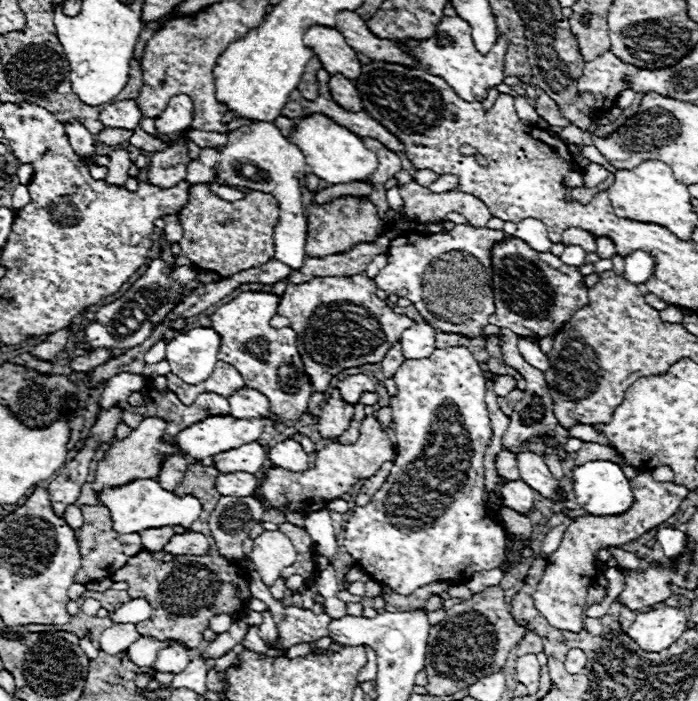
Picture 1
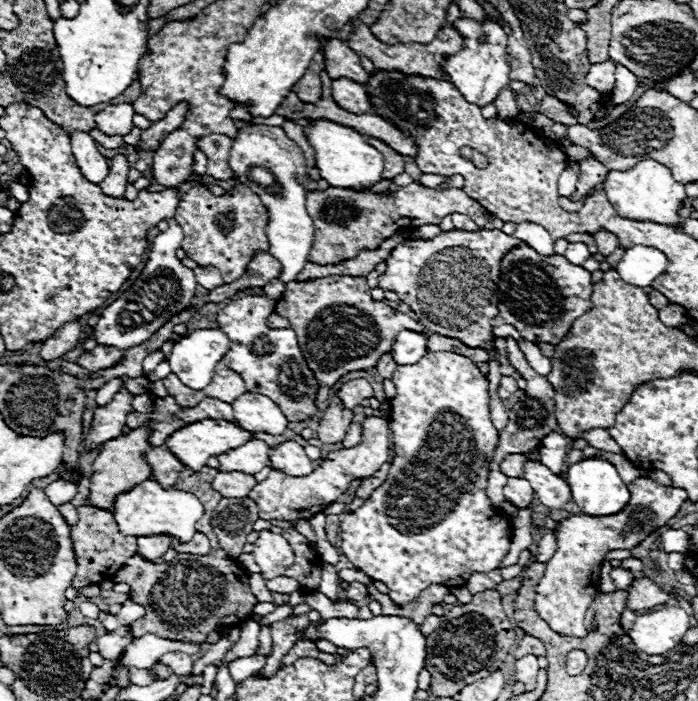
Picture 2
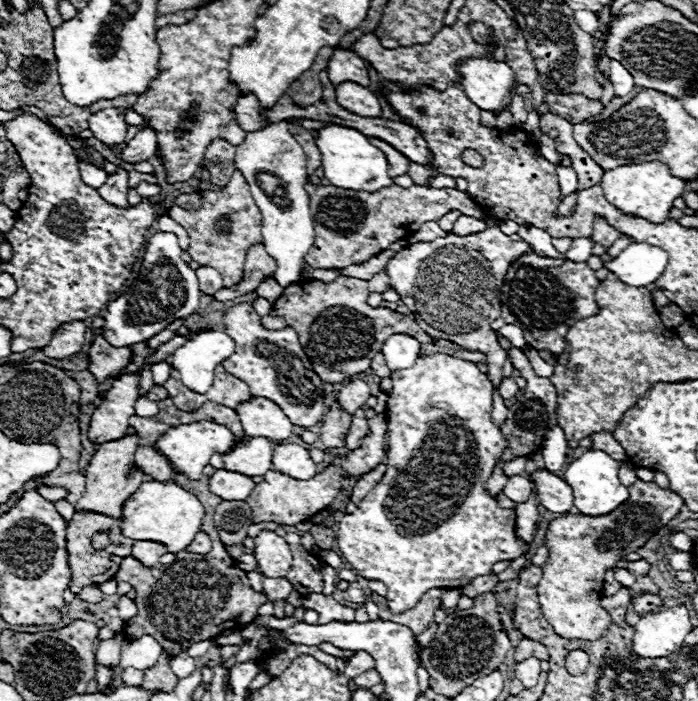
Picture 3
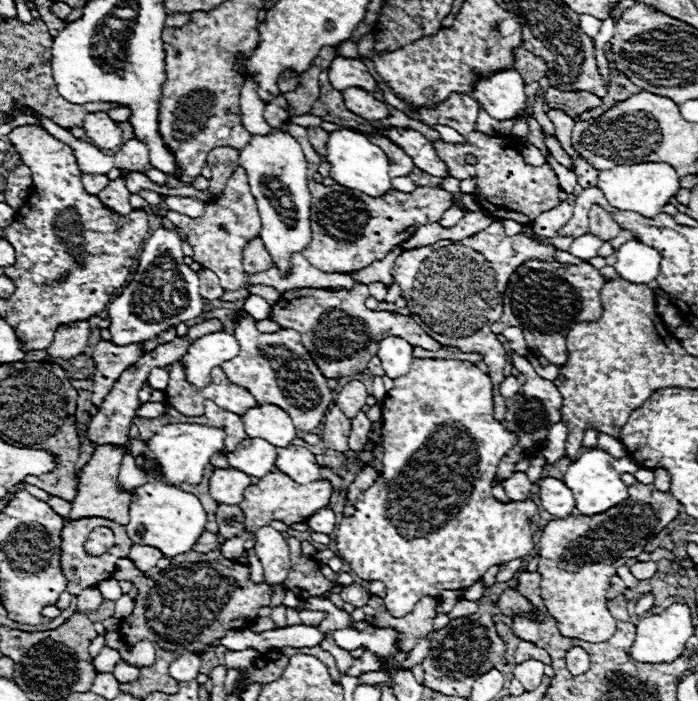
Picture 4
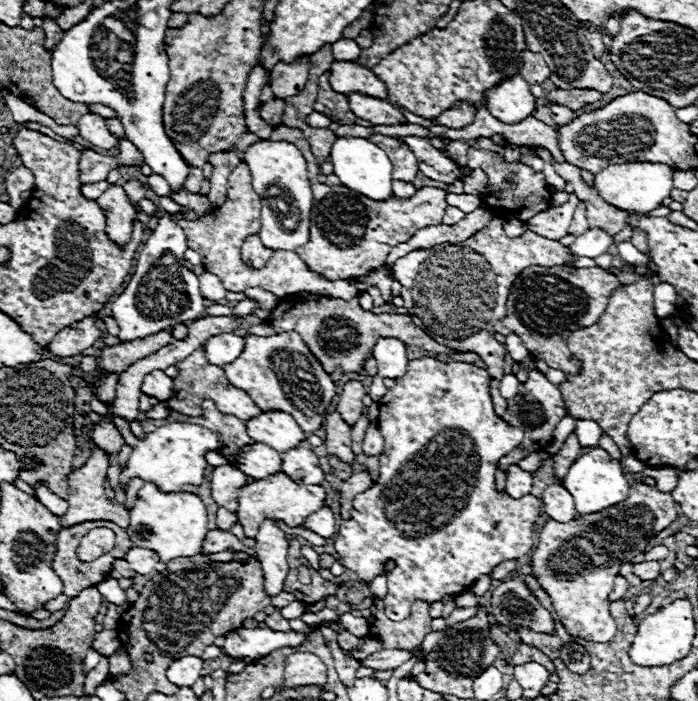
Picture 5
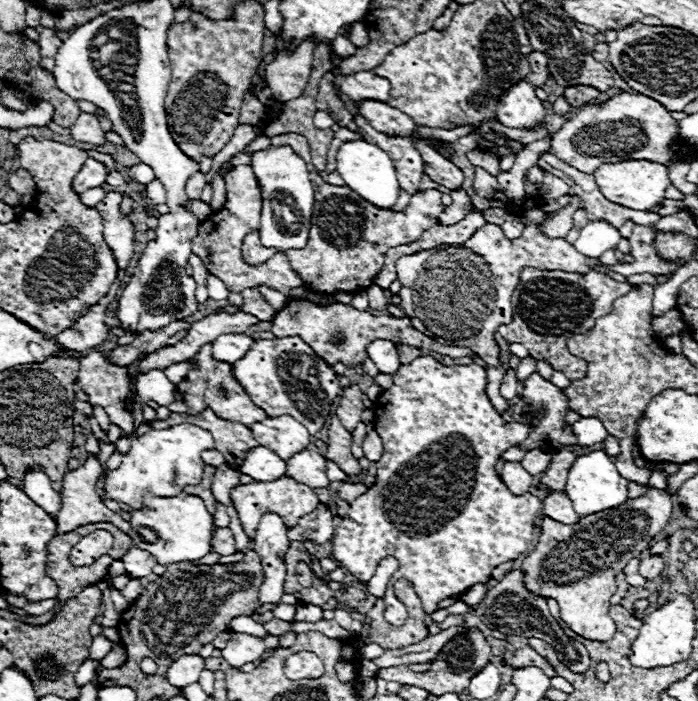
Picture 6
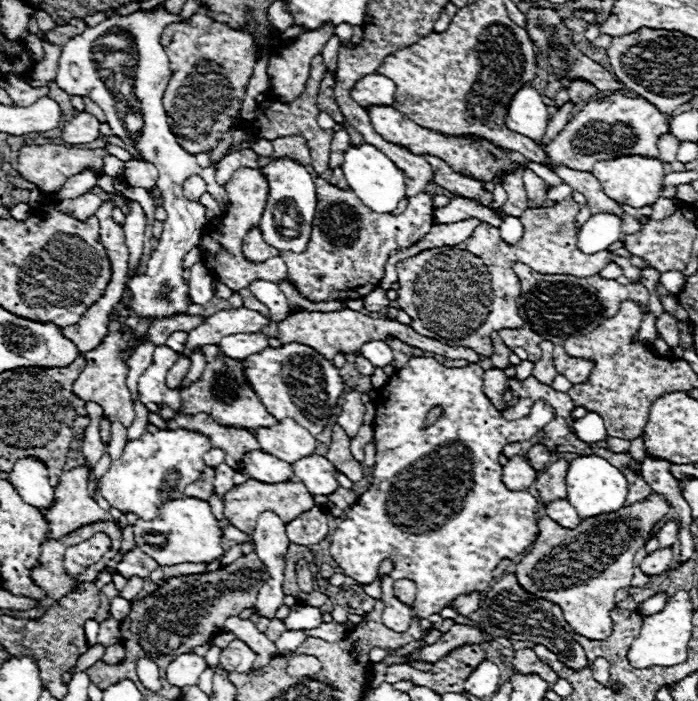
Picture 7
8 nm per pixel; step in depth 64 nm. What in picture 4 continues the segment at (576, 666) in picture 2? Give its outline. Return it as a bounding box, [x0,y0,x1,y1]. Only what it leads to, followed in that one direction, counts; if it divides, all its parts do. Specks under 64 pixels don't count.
[566,648,590,674]

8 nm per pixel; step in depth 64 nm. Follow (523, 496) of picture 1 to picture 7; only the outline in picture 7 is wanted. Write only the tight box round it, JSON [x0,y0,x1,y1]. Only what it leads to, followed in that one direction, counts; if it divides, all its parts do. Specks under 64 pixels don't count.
[502,456,536,492]

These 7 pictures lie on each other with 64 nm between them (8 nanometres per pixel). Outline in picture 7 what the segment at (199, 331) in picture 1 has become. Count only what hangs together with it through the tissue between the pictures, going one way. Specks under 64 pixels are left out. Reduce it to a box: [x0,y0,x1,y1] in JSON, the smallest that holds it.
[216,334,268,360]

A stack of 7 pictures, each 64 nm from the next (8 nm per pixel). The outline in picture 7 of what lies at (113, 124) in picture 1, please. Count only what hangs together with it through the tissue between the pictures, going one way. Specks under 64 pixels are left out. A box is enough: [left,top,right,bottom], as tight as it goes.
[60,112,100,144]

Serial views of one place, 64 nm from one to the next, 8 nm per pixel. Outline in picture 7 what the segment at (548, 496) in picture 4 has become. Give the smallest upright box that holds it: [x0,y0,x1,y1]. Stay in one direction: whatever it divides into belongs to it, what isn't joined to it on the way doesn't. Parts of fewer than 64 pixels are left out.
[544,500,582,528]

